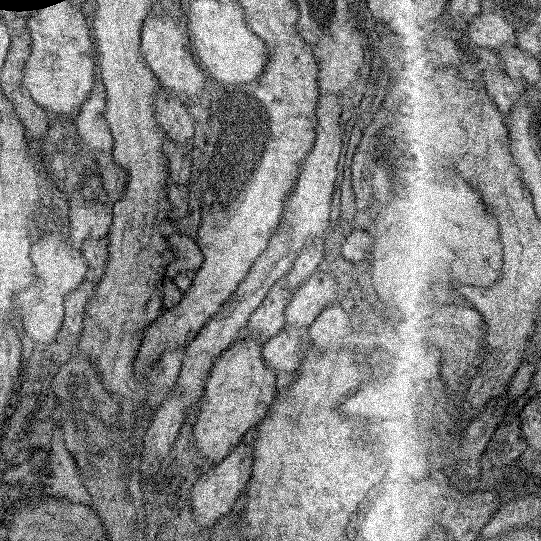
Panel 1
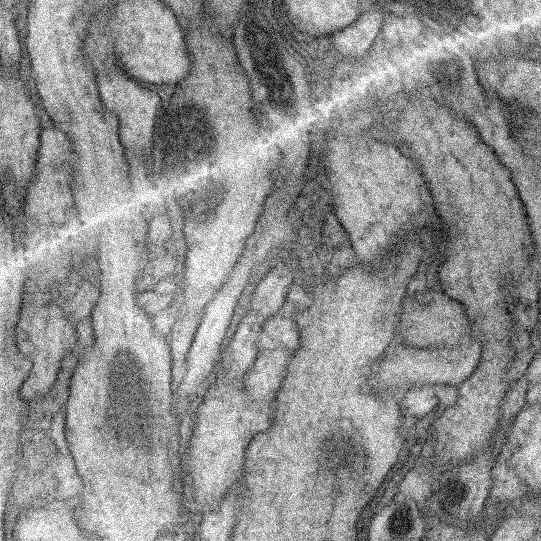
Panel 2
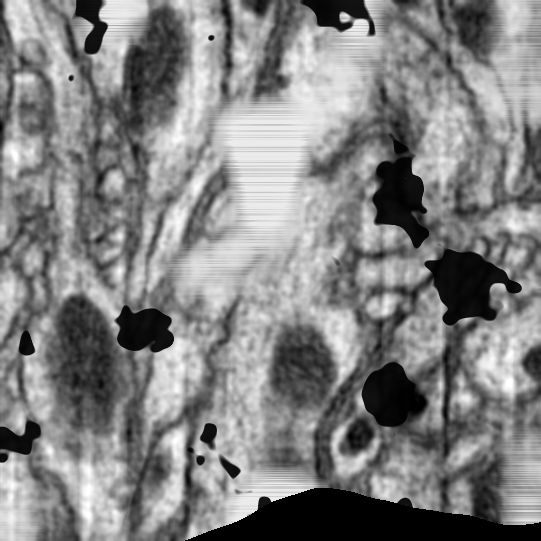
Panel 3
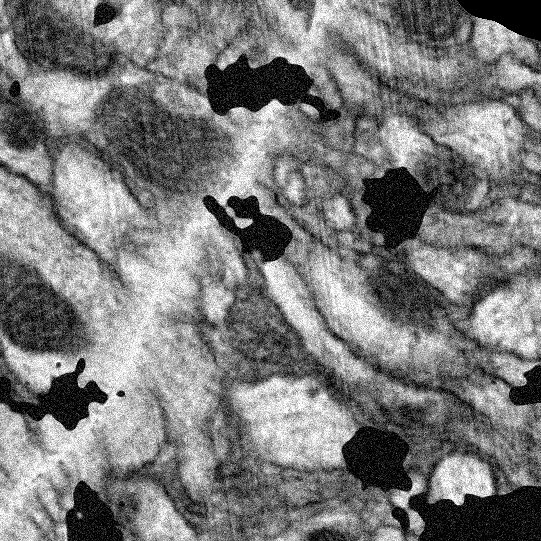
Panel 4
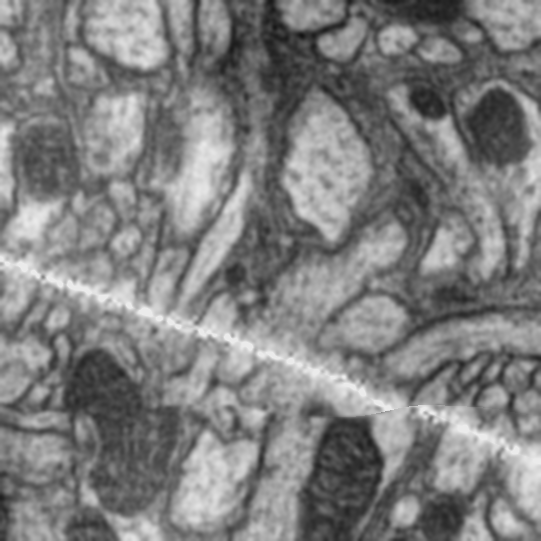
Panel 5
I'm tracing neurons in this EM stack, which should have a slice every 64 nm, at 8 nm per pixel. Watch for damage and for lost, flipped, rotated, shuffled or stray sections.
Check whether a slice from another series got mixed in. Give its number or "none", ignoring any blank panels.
none

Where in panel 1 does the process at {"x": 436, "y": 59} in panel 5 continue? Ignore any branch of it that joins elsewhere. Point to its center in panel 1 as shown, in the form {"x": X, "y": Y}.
{"x": 491, "y": 28}

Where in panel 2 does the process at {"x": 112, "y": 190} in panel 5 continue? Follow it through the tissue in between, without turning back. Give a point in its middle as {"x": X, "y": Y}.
{"x": 137, "y": 170}

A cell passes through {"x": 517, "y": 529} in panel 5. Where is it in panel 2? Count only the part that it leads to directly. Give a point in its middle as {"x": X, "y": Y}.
{"x": 506, "y": 485}

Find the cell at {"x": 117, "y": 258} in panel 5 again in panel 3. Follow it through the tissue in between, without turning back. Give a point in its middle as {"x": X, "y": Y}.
{"x": 113, "y": 185}

